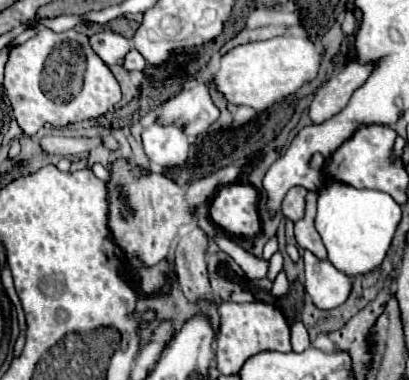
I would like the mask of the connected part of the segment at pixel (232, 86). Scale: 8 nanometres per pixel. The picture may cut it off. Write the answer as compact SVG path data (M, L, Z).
M276 36L264 42L248 42L232 48L220 56L220 66L216 68L210 84L230 102L244 104L254 110L266 110L274 102L296 94L306 82L310 82L320 64L320 52L308 38Z

